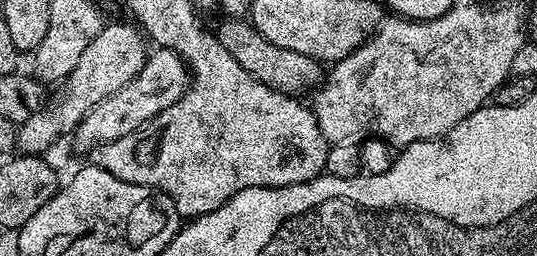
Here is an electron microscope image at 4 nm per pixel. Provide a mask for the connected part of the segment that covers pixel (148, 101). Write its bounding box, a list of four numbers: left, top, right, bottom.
[71,48,189,154]

